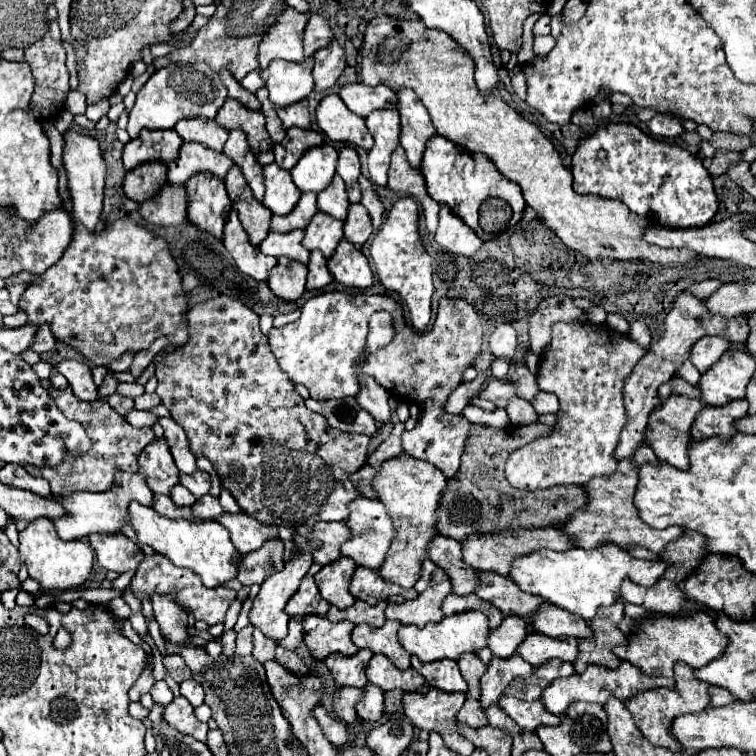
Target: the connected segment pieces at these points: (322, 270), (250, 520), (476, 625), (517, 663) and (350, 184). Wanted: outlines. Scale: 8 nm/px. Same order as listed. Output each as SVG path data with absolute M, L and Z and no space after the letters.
M312 251L310 253L310 263L308 263L308 283L306 289L314 291L314 289L324 289L326 285L332 283L332 277L326 269L326 257L322 257L322 253Z
M226 513L226 517L218 517L218 521L230 531L232 543L242 555L248 555L260 549L266 541L272 541L278 537L276 527L264 525L246 513L234 513L234 515Z
M466 611L444 617L438 625L426 625L422 629L416 625L402 625L402 629L398 631L398 639L408 653L416 655L422 663L428 663L440 659L458 659L462 653L478 653L488 645L488 633L490 625L486 615L480 611Z
M518 653L514 657L508 657L506 661L494 657L482 677L482 697L480 697L482 707L486 709L488 705L496 705L512 679L516 677L526 679L532 675L532 671L534 669L530 667L530 663L526 663Z
M352 147L340 149L340 159L336 173L346 183L346 193L350 197L350 203L360 203L360 189L358 189L358 177L360 177L360 161L358 153Z

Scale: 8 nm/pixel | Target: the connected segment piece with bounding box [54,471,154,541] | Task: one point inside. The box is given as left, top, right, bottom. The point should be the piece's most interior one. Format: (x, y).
(106, 513)

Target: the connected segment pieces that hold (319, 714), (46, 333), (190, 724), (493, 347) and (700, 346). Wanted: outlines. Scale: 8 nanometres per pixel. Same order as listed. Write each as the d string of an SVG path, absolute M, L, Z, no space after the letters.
M322 705L314 711L314 717L320 723L320 727L322 727L322 731L324 731L324 735L328 737L330 743L334 743L336 747L342 747L342 745L346 745L350 741L350 737L352 737L350 727L344 721L332 717Z
M40 325L30 349L36 351L36 353L48 353L48 351L52 351L54 347L56 347L56 337L52 335L50 327L48 327L48 325Z
M182 695L180 697L174 697L172 703L168 703L168 705L162 707L162 717L172 727L176 727L180 733L192 735L198 741L206 741L208 725L202 723L202 721L198 721L194 717L194 707Z
M504 323L504 325L498 325L496 331L490 335L490 351L496 355L496 357L506 357L506 359L514 359L516 355L516 347L518 347L518 339L516 339L516 331L512 325Z
M702 337L702 341L698 341L692 351L690 351L690 361L692 365L704 373L706 369L710 369L718 357L730 347L728 341L722 341L722 337Z

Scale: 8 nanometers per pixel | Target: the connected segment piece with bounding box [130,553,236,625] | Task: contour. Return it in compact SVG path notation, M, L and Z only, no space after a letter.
M158 553L146 555L142 559L142 563L138 565L136 575L130 583L130 589L136 599L152 599L152 595L170 595L178 605L182 605L184 611L190 611L194 615L194 619L206 621L208 625L224 623L226 611L228 611L230 603L236 599L236 591L226 589L226 587L206 589L202 585L200 577L194 577L194 573L190 573L190 569L178 569L166 557L162 557Z

